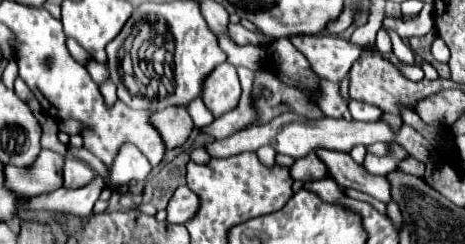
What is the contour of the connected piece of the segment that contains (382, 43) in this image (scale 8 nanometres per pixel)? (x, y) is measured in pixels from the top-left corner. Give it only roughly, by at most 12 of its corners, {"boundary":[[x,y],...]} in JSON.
{"boundary":[[381,28],[376,35],[375,45],[382,53],[392,52],[388,33]]}

